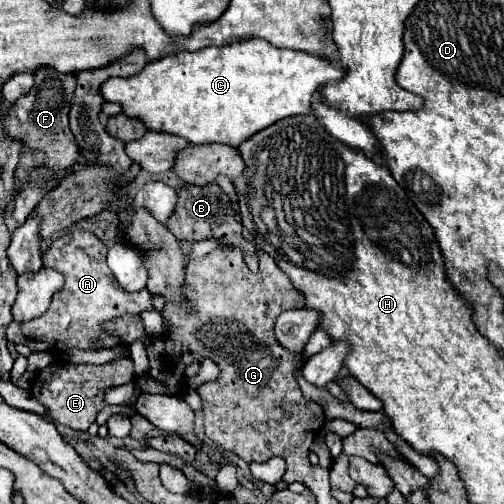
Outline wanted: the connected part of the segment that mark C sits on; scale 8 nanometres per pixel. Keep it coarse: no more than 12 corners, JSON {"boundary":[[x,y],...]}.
{"boundary":[[265,39],[99,89],[149,131],[239,147],[339,65]]}

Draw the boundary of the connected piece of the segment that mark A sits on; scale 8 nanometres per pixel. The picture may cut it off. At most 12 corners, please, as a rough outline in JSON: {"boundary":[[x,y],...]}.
{"boundary":[[85,229],[55,239],[43,267],[65,287],[7,341],[31,351],[119,345],[101,325],[153,309],[105,263],[107,245]]}

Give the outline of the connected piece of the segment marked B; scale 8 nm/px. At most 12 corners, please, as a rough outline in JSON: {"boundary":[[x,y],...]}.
{"boundary":[[217,183],[183,185],[167,229],[179,241],[217,239],[259,257]]}

